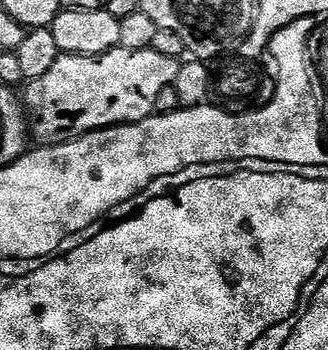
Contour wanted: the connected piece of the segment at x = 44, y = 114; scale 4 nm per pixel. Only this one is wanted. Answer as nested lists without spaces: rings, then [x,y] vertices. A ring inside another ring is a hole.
[[[116,47],[104,55],[60,54],[57,65],[45,73],[45,77],[30,80],[27,84],[23,103],[27,114],[28,128],[32,140],[41,147],[56,147],[79,139],[91,131],[104,131],[106,127],[121,127],[129,123],[140,123],[156,114],[157,97],[166,86],[174,86],[180,60],[150,51],[130,51]]]

